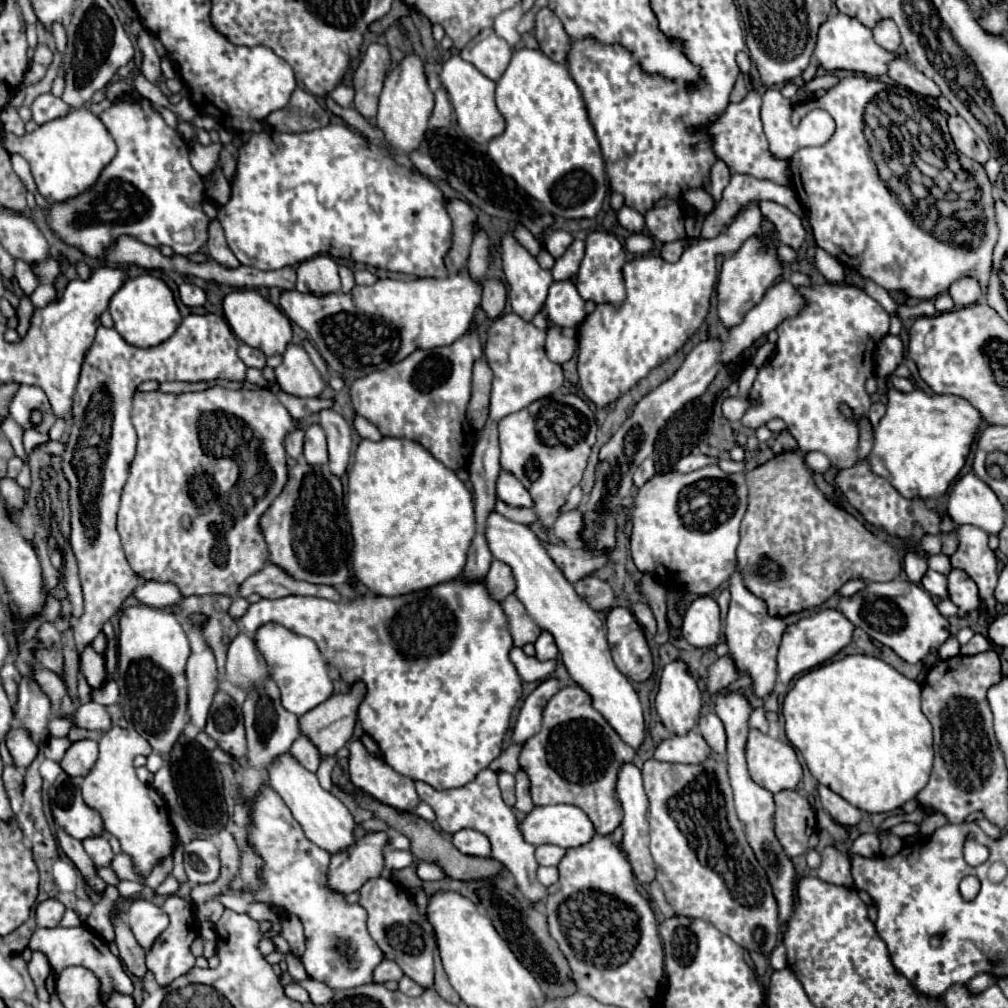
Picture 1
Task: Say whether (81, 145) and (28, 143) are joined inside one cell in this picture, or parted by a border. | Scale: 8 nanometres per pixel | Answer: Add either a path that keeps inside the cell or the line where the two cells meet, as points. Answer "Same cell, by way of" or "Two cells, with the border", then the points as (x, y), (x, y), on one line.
Same cell, by way of (54, 144)

